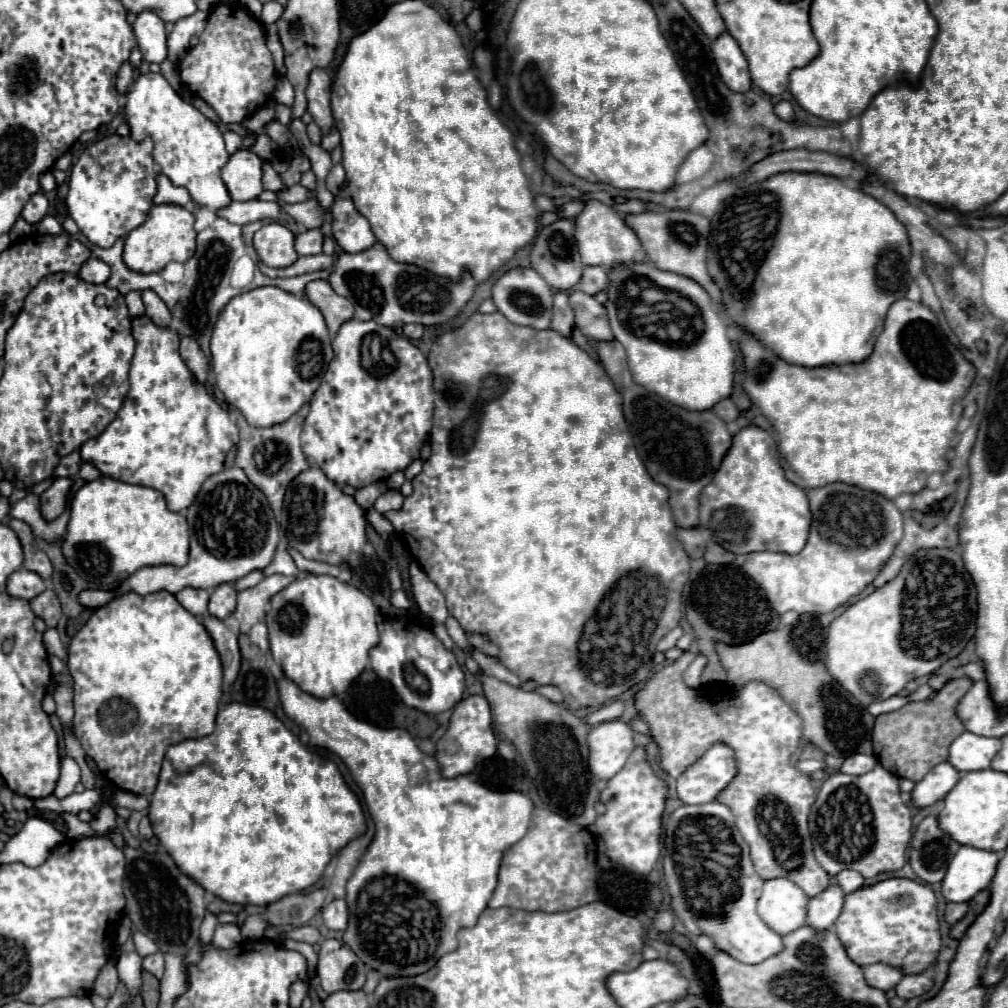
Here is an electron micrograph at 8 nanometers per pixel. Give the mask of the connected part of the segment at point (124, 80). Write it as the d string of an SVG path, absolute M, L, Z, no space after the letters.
M126 62L126 64L122 64L122 68L120 68L120 72L118 72L118 82L116 82L118 94L124 94L124 90L128 90L128 86L132 84L132 80L134 80L134 70L132 70L132 66Z

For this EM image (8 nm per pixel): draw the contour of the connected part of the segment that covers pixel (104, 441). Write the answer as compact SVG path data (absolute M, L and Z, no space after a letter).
M142 316L132 320L132 336L136 340L136 352L130 366L130 390L116 420L96 440L84 442L80 448L82 462L96 466L104 476L114 480L154 488L166 498L168 510L182 512L194 502L202 482L224 468L226 452L238 444L238 428L230 420L230 414L208 394L204 384L194 380L194 374L180 356L178 334L158 328L148 316Z

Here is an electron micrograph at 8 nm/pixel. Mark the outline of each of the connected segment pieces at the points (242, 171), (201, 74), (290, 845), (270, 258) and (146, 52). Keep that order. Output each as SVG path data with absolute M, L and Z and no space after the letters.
M238 150L222 168L222 180L232 200L256 200L262 192L262 158L252 150Z
M218 4L210 16L198 46L180 60L182 82L198 94L224 124L238 124L264 106L276 88L278 76L266 46L264 26L240 4Z
M232 702L224 710L218 712L216 730L212 734L208 734L204 738L196 738L196 740L184 740L184 742L174 744L174 746L168 748L166 758L162 762L162 772L160 772L160 778L158 778L158 786L152 794L148 816L150 816L154 834L158 836L160 844L168 850L168 854L174 858L174 862L178 864L178 868L186 876L190 876L204 890L212 892L214 896L218 896L226 902L256 904L256 906L268 906L268 904L278 902L280 898L284 898L288 894L302 892L302 890L310 888L312 884L316 884L322 878L324 868L330 864L332 856L338 850L342 850L354 838L366 834L366 818L364 818L360 800L346 786L338 766L332 760L308 750L268 708L248 706L248 704L242 704L242 702Z
M272 222L262 226L254 234L254 248L258 258L270 266L270 268L288 268L292 266L300 256L294 248L296 236L282 224Z
M154 12L138 14L134 22L134 34L144 62L160 64L162 60L166 60L168 56L166 28L164 28L164 22Z

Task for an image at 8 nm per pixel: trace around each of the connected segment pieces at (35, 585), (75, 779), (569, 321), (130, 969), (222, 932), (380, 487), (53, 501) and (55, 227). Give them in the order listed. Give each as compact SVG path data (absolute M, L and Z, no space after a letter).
M24 568L14 572L8 578L8 586L6 586L6 592L10 596L24 598L24 600L32 600L38 594L42 594L44 590L46 590L46 582L36 572L30 572L30 570L24 570Z
M64 758L62 760L62 774L58 780L58 786L54 790L54 796L64 798L68 794L74 792L74 786L80 782L80 768L72 758Z
M556 292L554 294L554 316L552 316L552 330L558 334L564 334L566 338L572 336L574 330L574 314L568 304L568 294L566 292Z
M122 952L118 956L118 976L130 990L130 994L138 994L142 986L142 958L136 952Z
M218 924L212 944L216 948L232 948L238 944L238 932L240 932L238 924Z
M378 482L378 484L372 484L372 486L368 486L368 488L356 490L354 500L356 500L356 504L358 504L360 508L368 510L368 508L374 504L374 500L376 500L380 494L384 494L384 492L386 492L386 484L384 484L384 482Z
M56 478L52 482L52 486L40 494L42 516L46 520L54 520L64 512L70 488L72 488L72 480L70 478Z
M46 216L46 218L40 220L34 228L36 228L40 234L62 234L60 222L58 222L54 216Z

